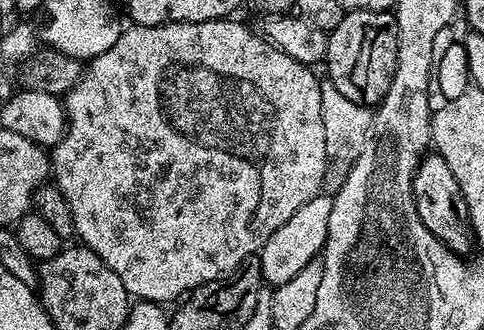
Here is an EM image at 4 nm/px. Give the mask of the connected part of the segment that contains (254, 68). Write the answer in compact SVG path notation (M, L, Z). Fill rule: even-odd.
M228 17L207 20L206 22L164 22L158 26L130 25L128 28L122 29L119 40L115 40L115 44L111 44L111 48L107 48L107 52L88 59L87 65L81 71L81 79L71 87L68 94L64 95L63 103L67 125L64 134L51 150L52 181L59 188L59 192L63 192L63 196L67 200L67 208L71 208L71 220L75 224L75 235L79 239L80 245L86 246L91 252L95 252L99 256L99 260L103 260L103 264L107 264L107 268L111 268L111 272L115 272L115 276L119 276L119 280L123 280L123 288L127 288L127 292L134 299L158 304L170 304L169 302L173 301L173 303L176 303L182 296L188 295L201 286L206 286L207 283L215 281L216 278L224 278L236 266L240 266L248 258L254 257L260 251L264 242L269 239L271 232L275 232L275 228L283 228L283 224L287 224L287 220L291 220L291 216L295 216L295 212L299 212L299 208L303 208L303 204L307 200L316 198L318 194L322 193L324 186L321 185L324 184L325 178L327 179L329 164L327 140L329 133L325 131L325 99L320 80L309 71L312 69L306 63L287 56L287 52L283 52L280 48L274 46L268 37L261 35L260 38L251 27L233 21L232 17Z

